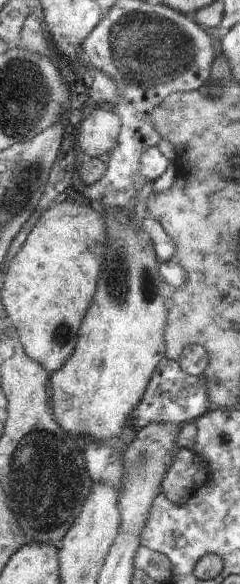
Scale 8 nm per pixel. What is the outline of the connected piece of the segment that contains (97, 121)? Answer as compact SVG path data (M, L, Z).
M108 107L92 108L88 117L80 125L78 143L82 147L84 157L98 158L110 153L115 148L122 124L114 109Z

